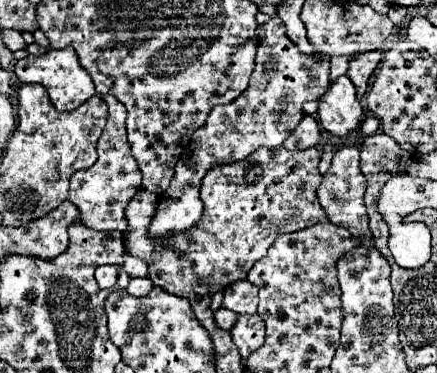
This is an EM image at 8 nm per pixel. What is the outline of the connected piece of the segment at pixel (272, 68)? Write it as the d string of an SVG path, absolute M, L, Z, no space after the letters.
M271 17L265 25L259 25L255 31L259 45L257 45L257 55L255 55L255 69L251 73L251 83L249 87L233 101L227 105L217 105L209 117L207 123L203 125L203 129L197 129L191 137L191 145L187 145L187 153L183 153L181 161L177 161L175 165L175 175L167 187L165 193L161 193L159 197L159 205L157 205L157 215L151 221L149 233L157 239L157 241L165 241L169 235L179 233L183 229L189 229L191 225L195 225L195 221L199 221L201 213L203 213L203 203L199 197L199 185L201 185L201 177L217 167L217 165L225 165L225 163L235 163L239 159L245 159L247 155L251 155L255 149L259 147L281 147L283 141L287 139L287 135L291 133L293 125L301 121L303 111L301 105L305 101L317 101L329 87L329 59L323 55L305 55L301 53L291 39L283 33L283 23L279 21L279 17Z

